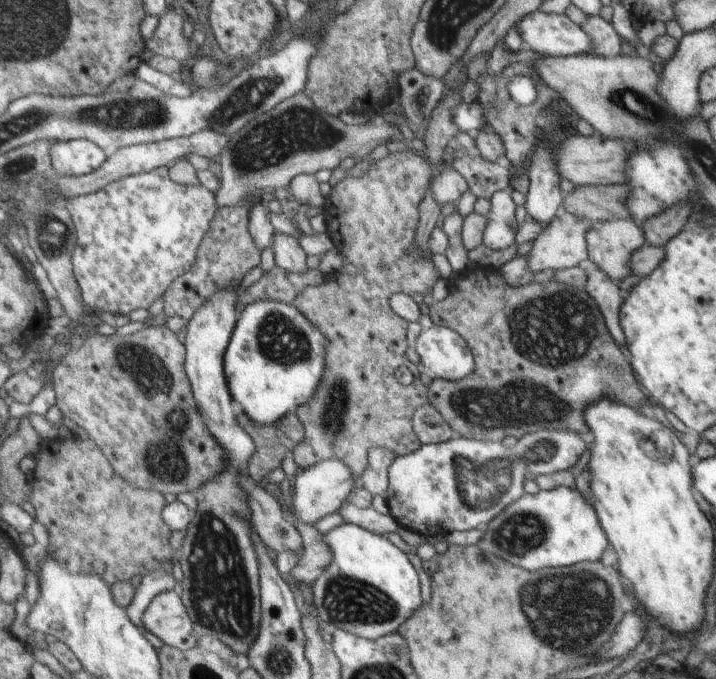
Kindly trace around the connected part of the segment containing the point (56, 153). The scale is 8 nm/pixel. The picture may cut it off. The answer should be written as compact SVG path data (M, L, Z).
M89 139L59 141L51 149L53 172L63 175L94 173L108 159L98 144Z

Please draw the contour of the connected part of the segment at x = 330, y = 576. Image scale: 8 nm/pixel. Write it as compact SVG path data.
M344 522L325 533L330 561L311 584L316 618L366 639L395 633L419 606L417 572L401 550L379 533Z

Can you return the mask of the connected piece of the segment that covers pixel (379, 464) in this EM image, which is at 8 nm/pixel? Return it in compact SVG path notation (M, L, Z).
M373 448L367 456L369 462L366 471L360 476L360 482L372 496L383 496L387 487L387 469L397 454L386 448Z

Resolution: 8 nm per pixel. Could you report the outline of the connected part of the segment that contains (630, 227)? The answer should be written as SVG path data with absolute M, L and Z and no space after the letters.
M623 219L594 223L584 237L588 259L616 282L632 274L630 258L645 244L640 225Z

